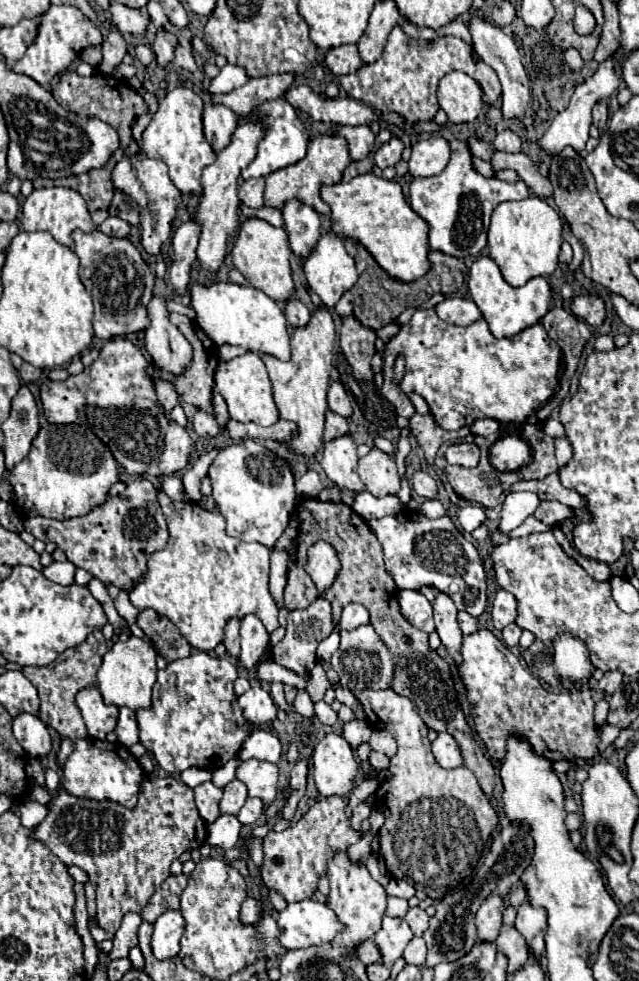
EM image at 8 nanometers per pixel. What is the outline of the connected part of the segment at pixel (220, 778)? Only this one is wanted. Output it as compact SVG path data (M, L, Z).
M231 759L229 763L225 763L225 767L219 767L219 769L213 773L211 783L213 783L215 787L223 789L229 781L235 779L235 769L239 767L239 763L241 763L241 759Z

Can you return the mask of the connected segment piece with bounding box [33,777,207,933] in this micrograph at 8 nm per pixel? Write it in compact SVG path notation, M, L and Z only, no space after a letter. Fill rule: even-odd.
M147 777L147 779L141 783L139 803L137 803L133 809L129 809L129 807L125 807L125 805L121 805L121 803L115 803L115 801L81 799L81 797L69 795L65 789L61 789L59 795L53 799L53 803L49 803L49 815L43 819L43 823L39 823L39 825L35 827L33 837L35 837L35 839L41 839L41 841L51 849L51 853L57 855L63 863L67 863L67 865L77 865L77 867L81 867L83 871L87 871L89 883L95 887L95 893L97 893L97 923L99 923L99 927L103 927L105 931L115 933L115 931L119 929L119 925L121 925L121 917L123 917L125 913L129 913L129 911L137 911L137 913L139 913L139 911L145 907L145 903L149 901L149 897L153 895L153 891L171 875L171 871L169 871L171 861L173 861L173 859L179 859L181 853L191 851L191 849L197 849L197 847L201 847L201 845L205 843L205 839L207 839L207 823L203 821L203 825L201 825L201 815L199 815L199 811L197 811L197 807L195 807L195 795L193 795L193 789L191 789L191 787L187 787L183 781L177 781L177 779L173 779L173 777Z

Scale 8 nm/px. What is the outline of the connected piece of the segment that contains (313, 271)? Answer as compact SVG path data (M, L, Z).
M323 231L321 233L321 237L319 237L317 245L313 247L313 251L303 259L303 271L305 271L309 287L321 297L323 305L327 305L329 309L333 309L333 305L337 303L337 299L341 299L341 295L345 291L349 291L357 283L355 261L345 251L343 239L335 231Z

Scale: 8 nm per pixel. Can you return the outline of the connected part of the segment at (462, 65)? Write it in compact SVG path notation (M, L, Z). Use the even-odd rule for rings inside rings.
M395 27L389 35L389 41L383 49L383 55L381 59L373 61L373 63L367 63L363 65L359 71L355 71L353 75L341 75L339 77L339 87L353 99L385 113L385 111L395 111L399 115L405 115L409 121L421 121L421 119L433 119L439 111L439 103L437 103L437 83L443 75L451 73L451 71L463 71L467 73L469 77L473 77L481 89L483 89L483 101L487 105L499 105L499 99L501 99L501 83L497 79L497 73L487 65L483 63L481 59L473 59L473 47L471 43L465 43L463 39L459 37L439 37L439 39L433 39L433 41L419 41L419 39L413 39L409 35L405 35L405 31L401 31L401 27Z

